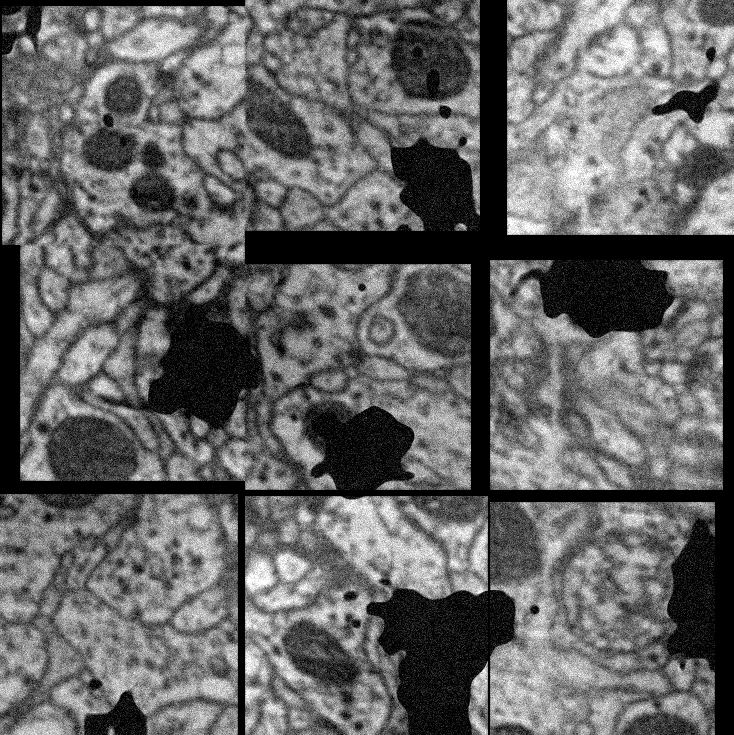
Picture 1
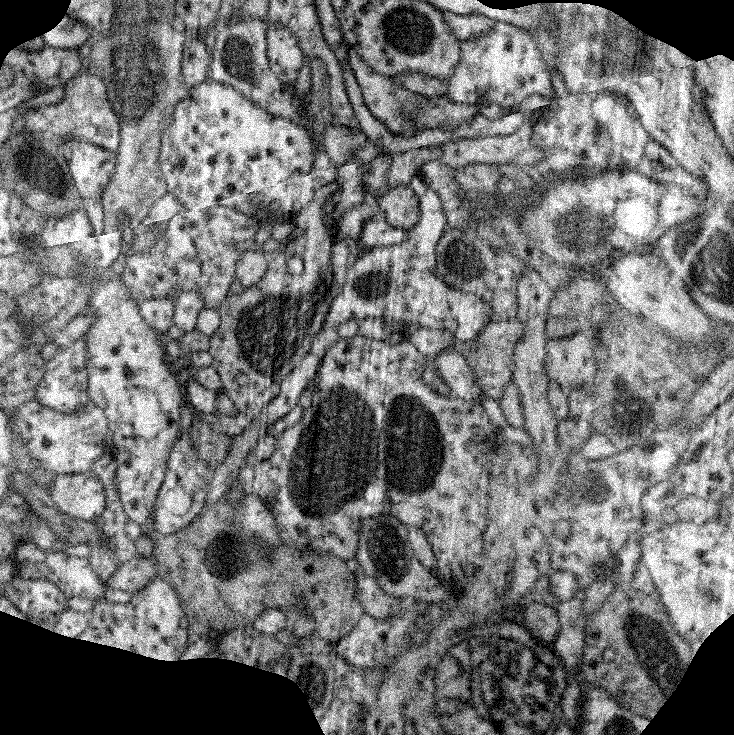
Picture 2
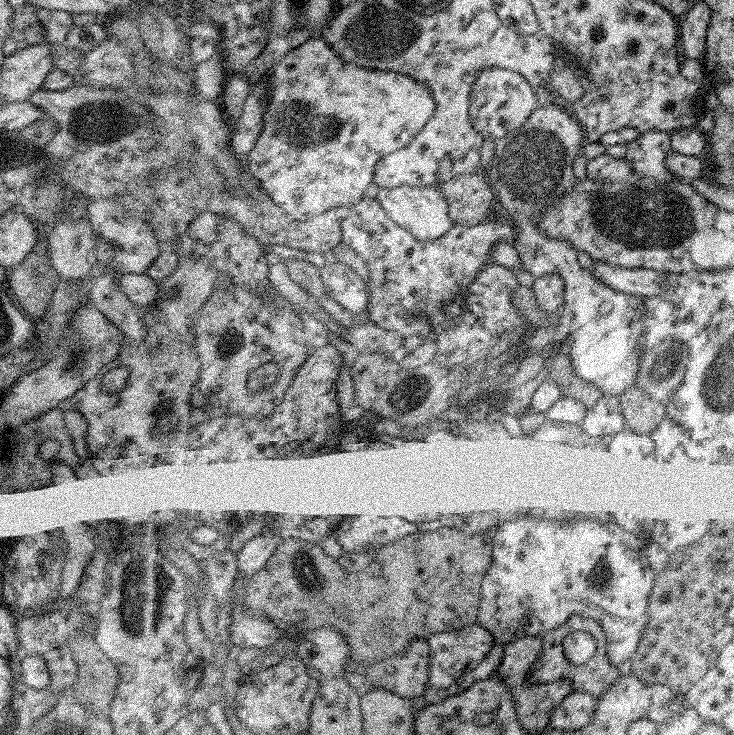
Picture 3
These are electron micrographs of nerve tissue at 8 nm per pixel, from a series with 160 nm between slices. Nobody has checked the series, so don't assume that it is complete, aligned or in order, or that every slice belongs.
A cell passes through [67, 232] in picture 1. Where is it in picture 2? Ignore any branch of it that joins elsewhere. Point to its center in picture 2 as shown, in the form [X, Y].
[194, 60]

